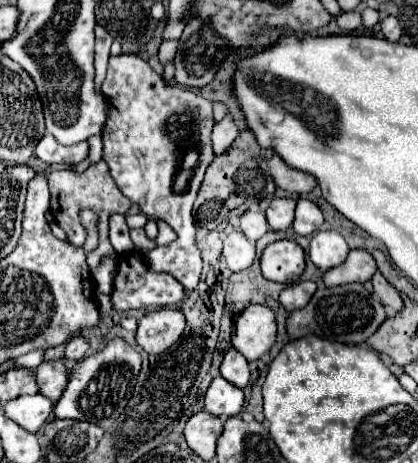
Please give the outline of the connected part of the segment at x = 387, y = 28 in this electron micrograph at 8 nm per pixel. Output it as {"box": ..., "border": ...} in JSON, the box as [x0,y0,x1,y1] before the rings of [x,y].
{"box":[380,16,402,42],"border":[[[394,16],[384,18],[384,20],[380,22],[380,26],[382,26],[382,34],[384,34],[386,40],[390,40],[390,42],[398,42],[402,30],[400,30],[400,24],[398,24],[398,20],[396,20]]]}

